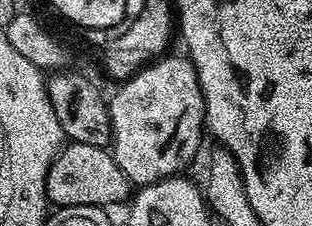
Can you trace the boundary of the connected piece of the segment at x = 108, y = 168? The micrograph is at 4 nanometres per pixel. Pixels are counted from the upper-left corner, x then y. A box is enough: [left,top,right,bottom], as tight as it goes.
[47,142,131,208]

